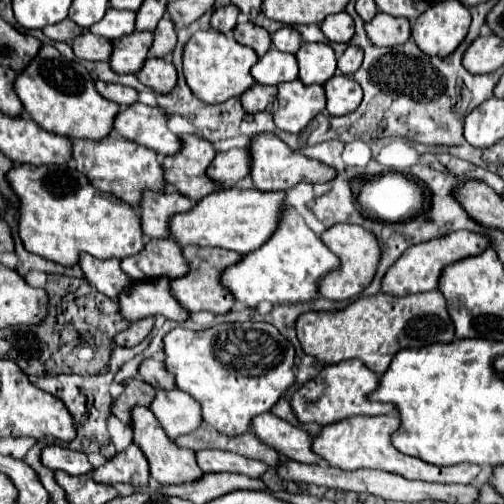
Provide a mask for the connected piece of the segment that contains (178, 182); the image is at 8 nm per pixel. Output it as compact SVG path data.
M181 135L181 149L175 155L165 157L161 163L165 181L177 187L179 193L191 197L193 201L199 201L199 197L217 191L215 185L203 177L213 157L215 149L207 139L197 135Z

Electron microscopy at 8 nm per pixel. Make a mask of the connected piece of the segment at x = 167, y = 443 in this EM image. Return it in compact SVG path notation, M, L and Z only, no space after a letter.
M143 405L131 407L131 427L133 427L133 443L145 453L145 457L147 457L147 461L149 461L151 477L153 477L155 481L159 481L161 485L179 485L179 483L195 481L195 479L199 479L199 477L203 475L203 471L197 467L195 451L177 447L177 445L163 433L163 427L159 425L159 421L155 421L155 415L153 415L147 407L143 407Z

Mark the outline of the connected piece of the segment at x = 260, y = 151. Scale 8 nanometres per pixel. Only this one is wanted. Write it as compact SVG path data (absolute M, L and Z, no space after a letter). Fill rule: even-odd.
M257 133L251 137L249 145L247 145L249 157L251 157L251 181L253 187L259 191L283 191L293 187L299 181L305 183L325 183L329 179L335 177L335 171L315 159L309 159L305 155L301 155L299 151L289 149L277 135L273 133Z

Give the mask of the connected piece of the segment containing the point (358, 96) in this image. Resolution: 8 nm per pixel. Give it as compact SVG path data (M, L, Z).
M337 73L325 83L325 93L327 93L327 111L335 117L355 111L363 99L359 83L353 77L341 73Z

